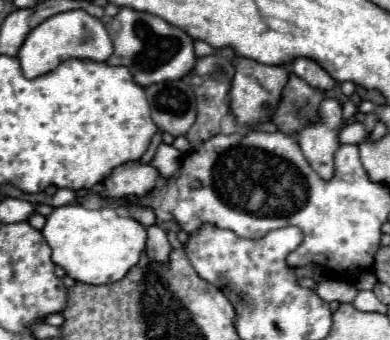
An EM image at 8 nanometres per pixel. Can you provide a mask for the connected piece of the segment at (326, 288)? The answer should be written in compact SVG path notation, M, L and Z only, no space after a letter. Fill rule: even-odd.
M326 278L318 284L316 288L318 296L326 302L352 302L356 292L354 292L354 284L350 280L336 280L336 278Z

